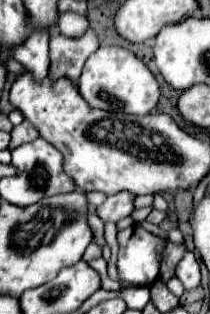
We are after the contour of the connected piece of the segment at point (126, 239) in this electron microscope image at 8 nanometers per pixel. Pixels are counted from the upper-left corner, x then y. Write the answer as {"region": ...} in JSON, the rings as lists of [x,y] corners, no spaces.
{"region":[[[134,224],[134,226],[128,226],[118,232],[118,246],[120,246],[118,248],[118,270],[122,272],[122,280],[128,280],[136,286],[156,280],[158,268],[160,268],[160,252],[164,248],[162,238],[150,234],[140,224]]]}

